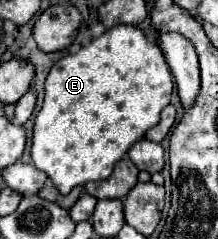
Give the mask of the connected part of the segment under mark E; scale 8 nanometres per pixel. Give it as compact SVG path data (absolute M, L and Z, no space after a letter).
M117 25L73 55L59 59L45 81L43 107L35 117L31 159L33 165L47 173L53 185L65 195L77 185L103 181L111 175L115 163L129 151L133 143L145 137L147 129L159 123L159 113L169 105L173 79L159 45L149 43L141 29L133 25Z

